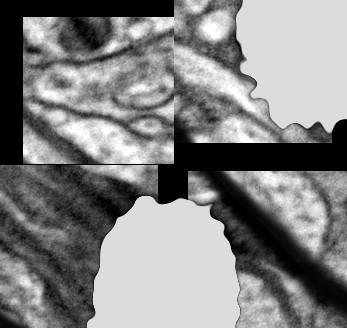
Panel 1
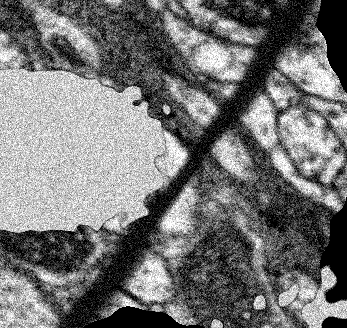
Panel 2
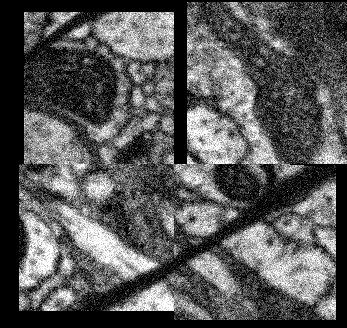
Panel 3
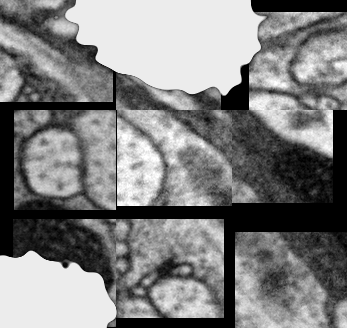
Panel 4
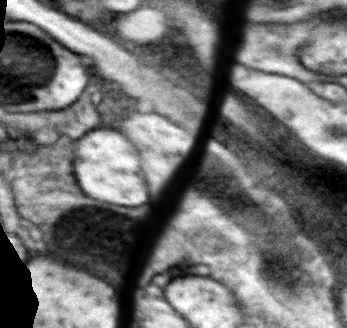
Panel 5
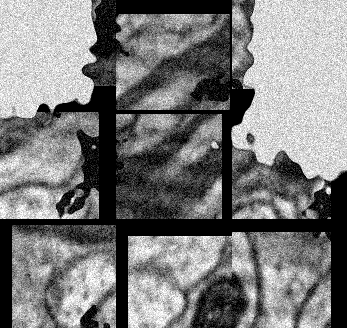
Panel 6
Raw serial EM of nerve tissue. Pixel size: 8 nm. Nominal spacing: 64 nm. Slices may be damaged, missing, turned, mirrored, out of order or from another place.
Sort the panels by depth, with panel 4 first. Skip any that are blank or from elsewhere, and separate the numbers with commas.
4, 5, 1, 3, 6, 2

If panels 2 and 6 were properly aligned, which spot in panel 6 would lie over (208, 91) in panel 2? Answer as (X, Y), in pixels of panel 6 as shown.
(195, 123)

